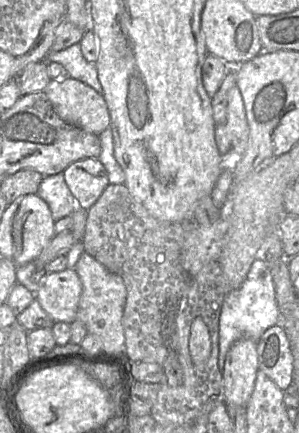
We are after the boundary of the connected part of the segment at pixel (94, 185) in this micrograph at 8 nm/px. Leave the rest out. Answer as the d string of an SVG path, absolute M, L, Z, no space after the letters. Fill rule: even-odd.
M85 158L70 164L64 171L64 180L77 200L77 207L88 210L110 184L108 172L98 158Z

